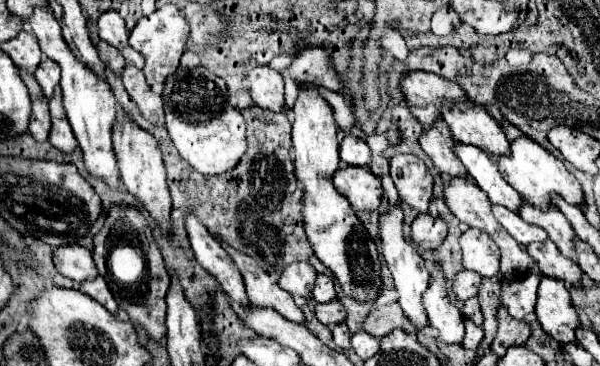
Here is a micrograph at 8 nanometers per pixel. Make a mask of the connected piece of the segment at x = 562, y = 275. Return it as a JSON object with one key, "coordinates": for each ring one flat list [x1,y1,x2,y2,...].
{"coordinates":[[553,241,545,243,533,243,533,247,527,247,527,251,537,259,539,271,543,275,549,275,557,281,567,283,569,287,583,287,583,271,575,261,565,259]]}

